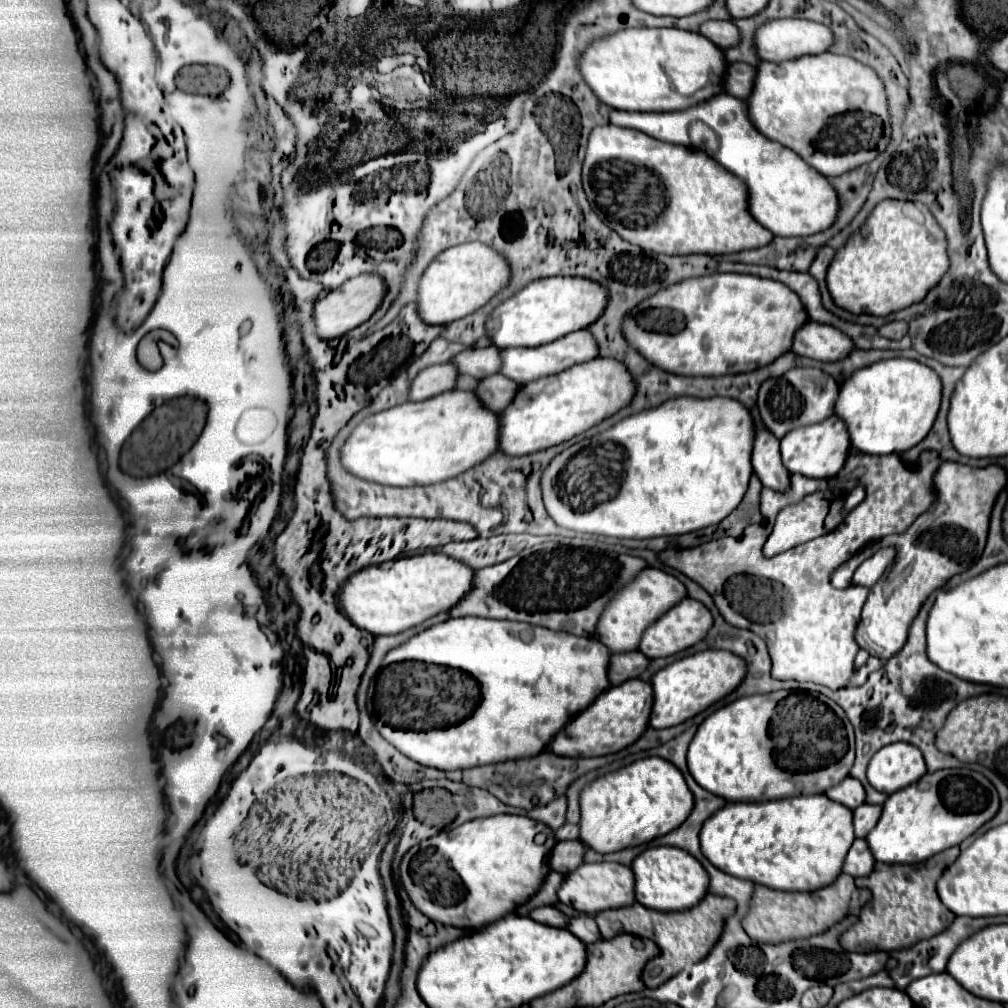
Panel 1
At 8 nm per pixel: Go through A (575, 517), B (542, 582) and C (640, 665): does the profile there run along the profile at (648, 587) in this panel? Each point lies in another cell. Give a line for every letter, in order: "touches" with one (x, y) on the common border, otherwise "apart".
A: apart
B: touches (615, 595)
C: touches (626, 651)

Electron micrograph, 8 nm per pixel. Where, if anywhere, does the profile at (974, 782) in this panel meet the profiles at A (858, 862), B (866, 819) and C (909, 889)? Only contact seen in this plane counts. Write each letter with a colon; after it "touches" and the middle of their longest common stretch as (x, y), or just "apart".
A: touches (870, 850)
B: touches (876, 823)
C: touches (896, 863)

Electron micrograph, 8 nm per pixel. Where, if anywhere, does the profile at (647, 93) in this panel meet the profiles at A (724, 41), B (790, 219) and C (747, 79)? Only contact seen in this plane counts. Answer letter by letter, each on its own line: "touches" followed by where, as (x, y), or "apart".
A: touches (711, 40)
B: touches (669, 110)
C: touches (724, 78)

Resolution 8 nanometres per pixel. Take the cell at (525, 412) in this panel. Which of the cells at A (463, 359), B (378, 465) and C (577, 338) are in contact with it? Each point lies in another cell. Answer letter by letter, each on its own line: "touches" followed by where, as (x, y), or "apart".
A: apart
B: touches (499, 430)
C: touches (560, 371)

